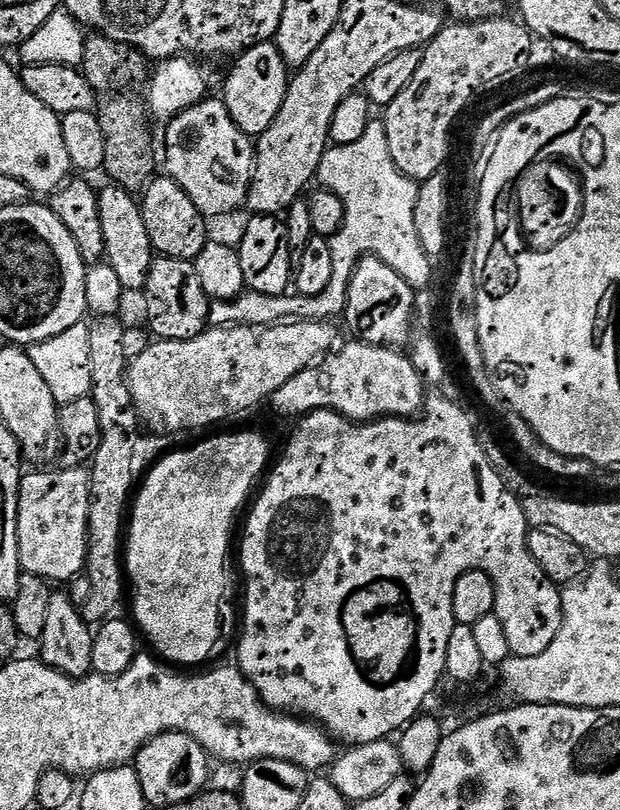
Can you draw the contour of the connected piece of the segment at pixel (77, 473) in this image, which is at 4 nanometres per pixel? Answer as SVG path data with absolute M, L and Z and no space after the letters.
M87 467L65 468L56 472L28 472L20 477L18 494L18 558L24 572L38 574L49 582L71 582L88 566L88 519L92 478Z

